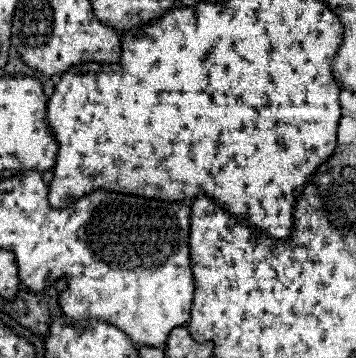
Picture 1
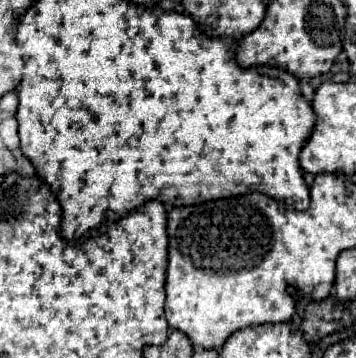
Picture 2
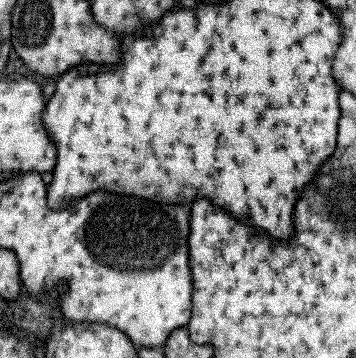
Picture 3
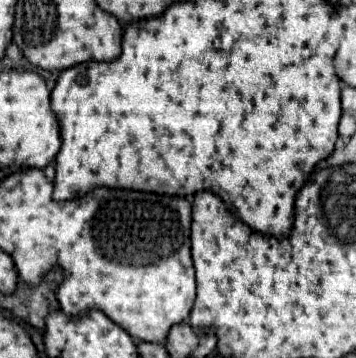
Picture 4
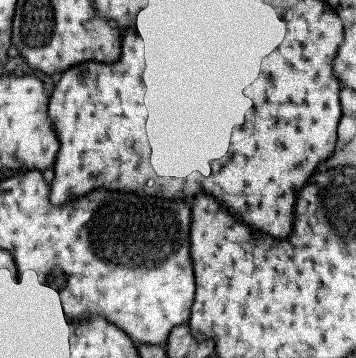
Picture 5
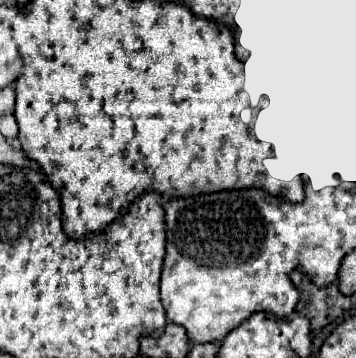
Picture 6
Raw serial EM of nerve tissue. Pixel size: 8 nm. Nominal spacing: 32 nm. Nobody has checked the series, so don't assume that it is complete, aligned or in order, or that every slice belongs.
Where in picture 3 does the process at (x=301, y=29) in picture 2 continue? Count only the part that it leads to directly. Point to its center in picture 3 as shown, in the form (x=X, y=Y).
(x=54, y=30)

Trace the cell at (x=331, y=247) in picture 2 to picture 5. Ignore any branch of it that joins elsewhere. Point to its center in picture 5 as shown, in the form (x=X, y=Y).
(x=126, y=257)

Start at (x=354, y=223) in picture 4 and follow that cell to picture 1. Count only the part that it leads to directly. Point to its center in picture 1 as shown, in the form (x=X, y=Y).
(x=321, y=297)

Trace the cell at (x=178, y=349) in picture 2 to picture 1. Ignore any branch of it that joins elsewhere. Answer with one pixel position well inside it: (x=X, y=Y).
(x=180, y=349)

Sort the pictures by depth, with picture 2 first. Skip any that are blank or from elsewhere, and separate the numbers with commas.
2, 3, 1, 5, 6, 4

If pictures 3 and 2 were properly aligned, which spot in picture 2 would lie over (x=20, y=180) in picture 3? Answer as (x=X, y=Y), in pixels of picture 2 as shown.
(x=335, y=180)

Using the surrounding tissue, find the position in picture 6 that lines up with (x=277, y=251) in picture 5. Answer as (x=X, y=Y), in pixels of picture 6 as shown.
(x=78, y=251)

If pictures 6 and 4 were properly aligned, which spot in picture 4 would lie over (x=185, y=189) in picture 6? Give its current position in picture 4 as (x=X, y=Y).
(x=170, y=189)

